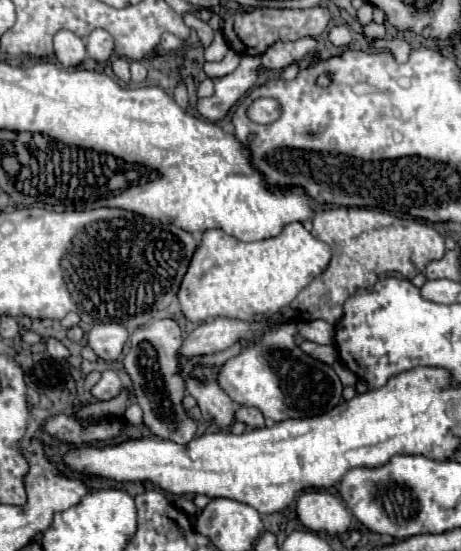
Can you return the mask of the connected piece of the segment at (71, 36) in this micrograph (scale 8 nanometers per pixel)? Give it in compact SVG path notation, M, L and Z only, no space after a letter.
M60 30L54 36L54 52L64 68L76 68L86 58L86 46L80 36L68 30Z

